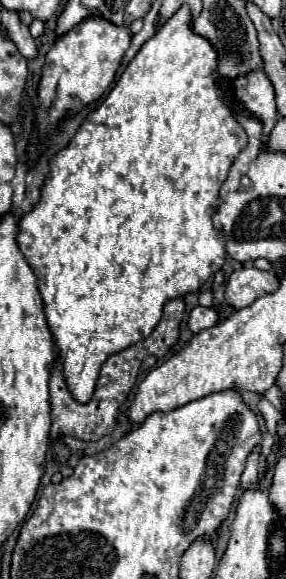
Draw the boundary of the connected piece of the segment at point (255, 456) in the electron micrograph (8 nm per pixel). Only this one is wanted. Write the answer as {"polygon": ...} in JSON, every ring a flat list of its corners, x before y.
{"polygon":[[257,447,249,459,247,459,247,467,243,471,243,477,241,477,241,489,247,491,247,489,257,489,259,487,259,477,257,477,257,465,259,465,259,453,261,453,261,447]]}

